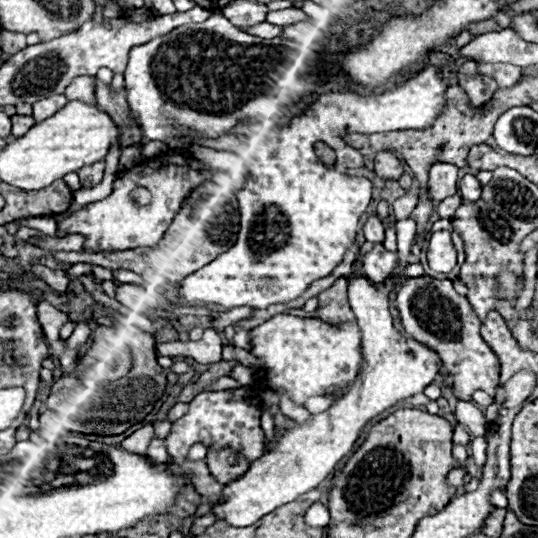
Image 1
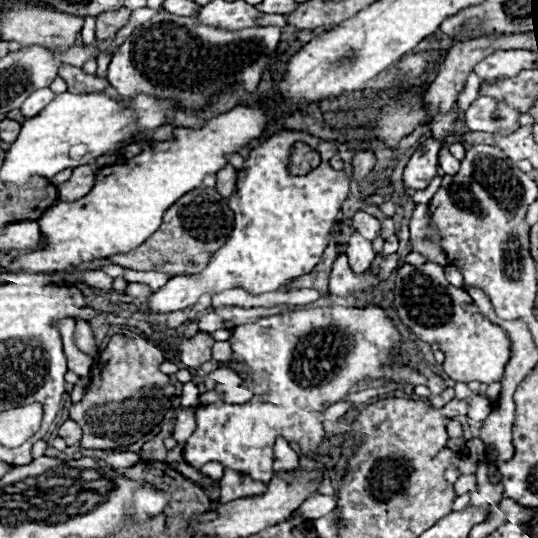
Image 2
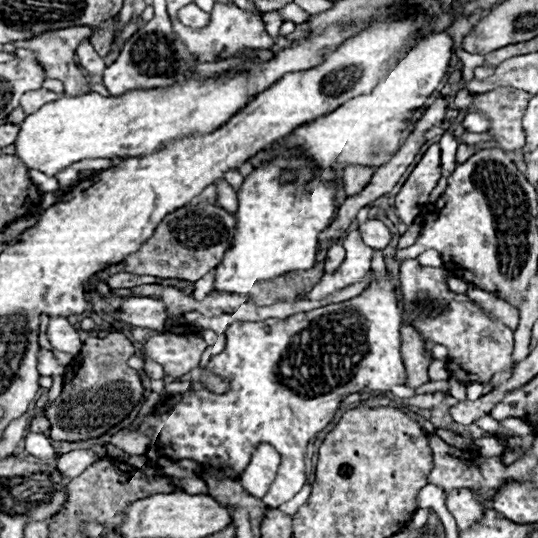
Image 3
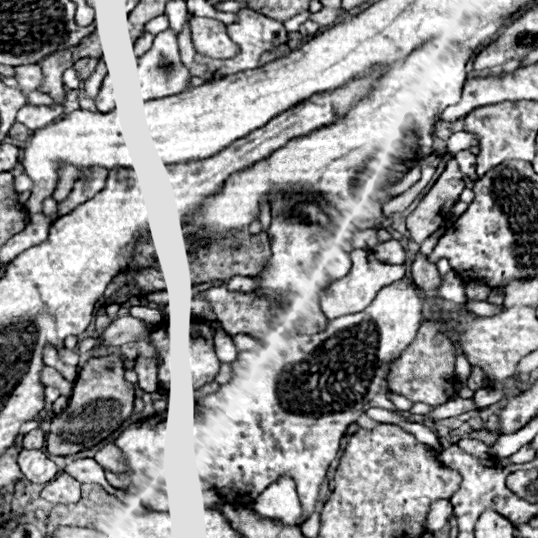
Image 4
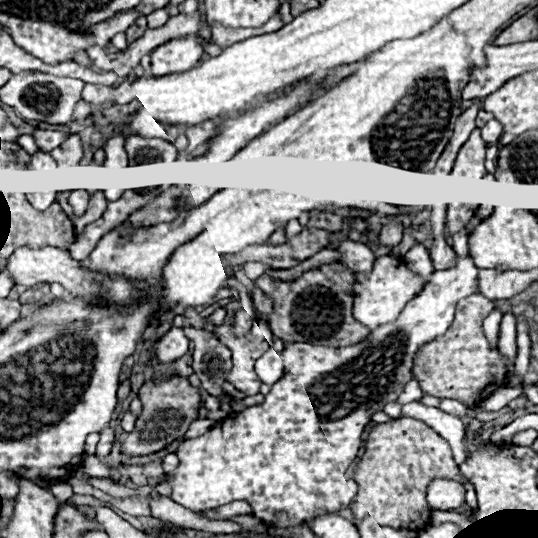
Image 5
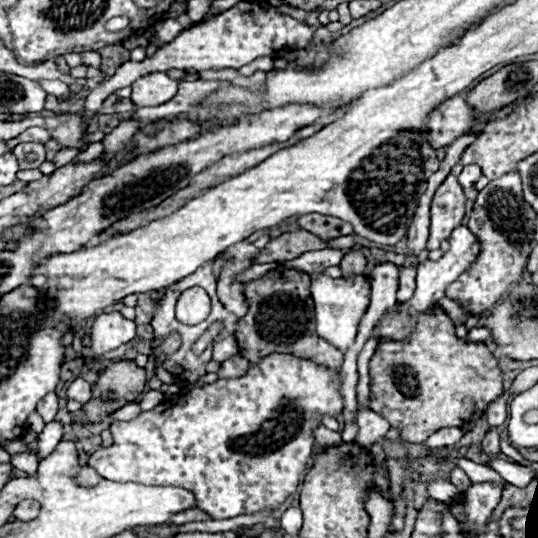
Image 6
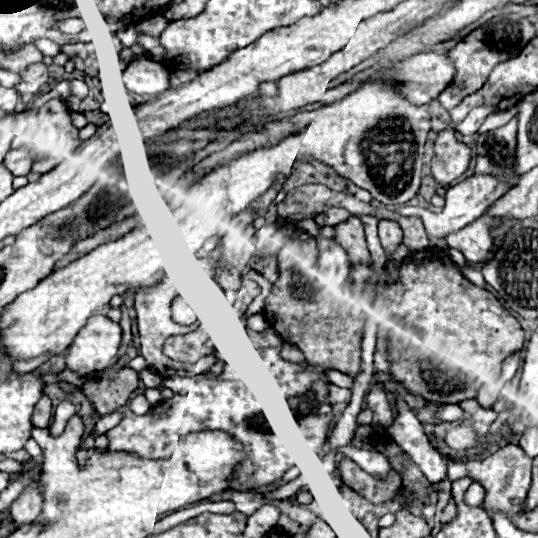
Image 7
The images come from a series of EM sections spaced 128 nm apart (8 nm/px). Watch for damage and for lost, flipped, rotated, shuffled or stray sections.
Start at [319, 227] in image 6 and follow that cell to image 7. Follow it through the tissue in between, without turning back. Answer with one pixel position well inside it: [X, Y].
[302, 172]

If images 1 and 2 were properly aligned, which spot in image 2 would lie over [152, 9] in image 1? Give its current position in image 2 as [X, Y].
[130, 6]

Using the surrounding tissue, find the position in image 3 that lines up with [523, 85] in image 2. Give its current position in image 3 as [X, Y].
[529, 95]

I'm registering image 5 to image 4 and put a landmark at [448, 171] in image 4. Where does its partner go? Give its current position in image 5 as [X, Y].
[469, 146]

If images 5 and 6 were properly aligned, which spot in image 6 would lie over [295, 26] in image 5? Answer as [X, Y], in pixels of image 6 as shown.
[279, 71]

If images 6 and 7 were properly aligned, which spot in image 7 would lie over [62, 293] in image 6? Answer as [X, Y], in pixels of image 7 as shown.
[53, 302]

